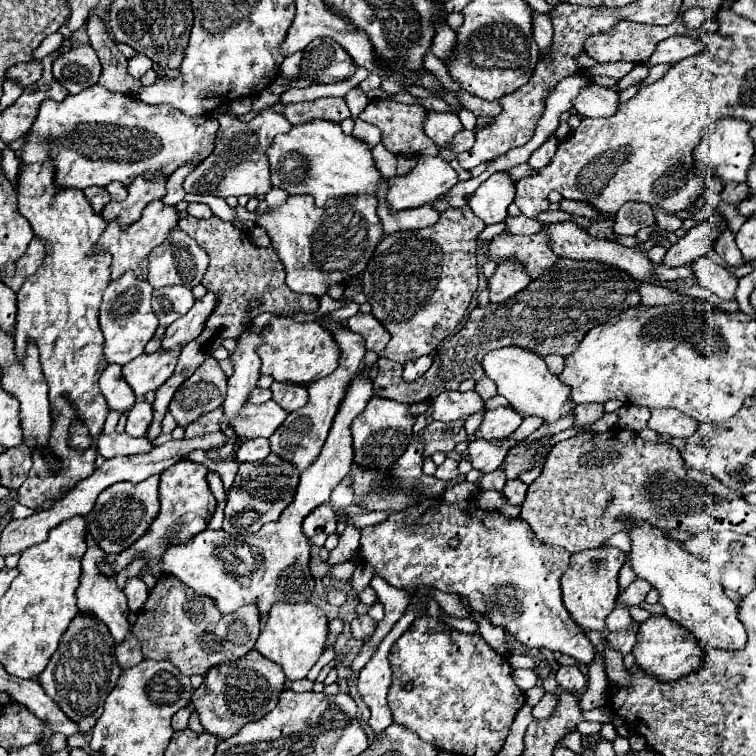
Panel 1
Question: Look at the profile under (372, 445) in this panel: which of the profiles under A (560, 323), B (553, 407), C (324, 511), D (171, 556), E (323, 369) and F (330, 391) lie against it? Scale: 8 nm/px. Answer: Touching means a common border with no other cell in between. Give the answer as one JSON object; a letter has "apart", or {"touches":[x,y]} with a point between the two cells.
{"A":{"touches":[391,399]},"B":"apart","C":"apart","D":{"touches":[351,431]},"E":"apart","F":"apart"}

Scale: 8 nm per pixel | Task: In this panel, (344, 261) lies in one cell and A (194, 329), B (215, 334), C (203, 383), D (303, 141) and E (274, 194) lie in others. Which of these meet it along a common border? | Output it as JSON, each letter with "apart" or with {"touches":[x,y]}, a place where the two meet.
{"A":"apart","B":{"touches":[285,276]},"C":"apart","D":{"touches":[331,198]},"E":{"touches":[278,206]}}

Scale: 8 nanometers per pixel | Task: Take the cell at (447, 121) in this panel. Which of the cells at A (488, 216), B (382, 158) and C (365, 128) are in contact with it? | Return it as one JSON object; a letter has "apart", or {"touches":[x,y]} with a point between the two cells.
{"A":"apart","B":"apart","C":"apart"}

